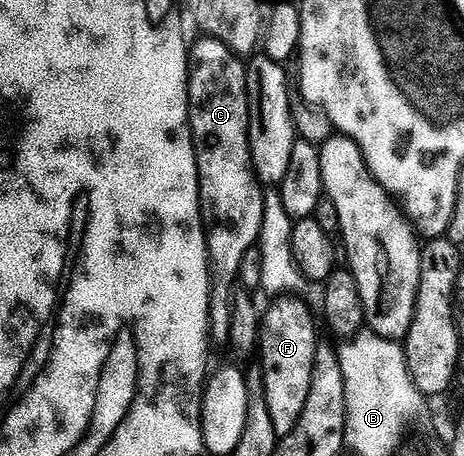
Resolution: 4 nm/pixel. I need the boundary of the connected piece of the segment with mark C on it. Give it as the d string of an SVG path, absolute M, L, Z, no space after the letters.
M206 36L200 39L189 50L193 69L187 83L189 125L199 165L199 201L201 210L215 210L215 214L219 214L219 222L223 222L219 230L227 234L227 242L219 242L219 246L223 246L227 254L239 254L239 246L254 247L258 243L265 216L265 190L255 175L255 165L251 163L251 101L247 95L247 66L244 59L234 54L221 40Z

